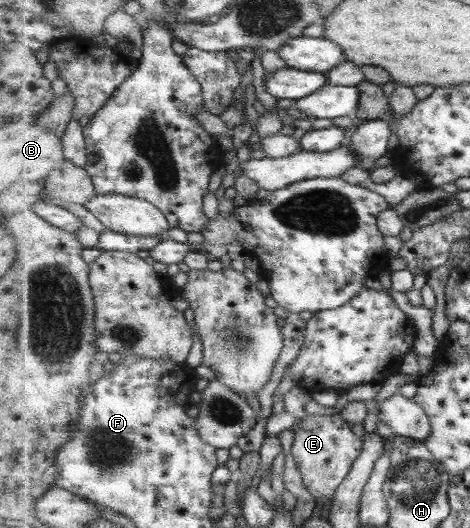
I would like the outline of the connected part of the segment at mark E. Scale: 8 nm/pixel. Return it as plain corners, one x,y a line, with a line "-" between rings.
336,414
312,415
303,417
298,430
287,443
288,451
293,455
303,475
307,490
316,499
326,497
333,501
340,485
347,479
356,459
363,453
363,441
356,435
354,426

